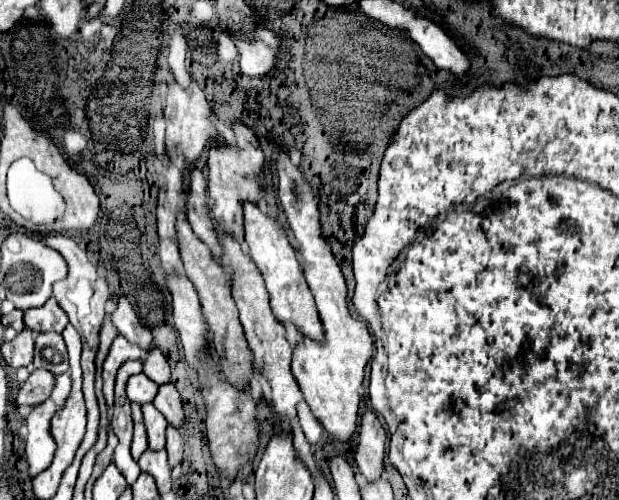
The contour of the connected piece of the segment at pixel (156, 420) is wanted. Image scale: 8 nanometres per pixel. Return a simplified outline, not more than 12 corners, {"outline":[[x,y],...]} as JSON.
{"outline":[[145,404],[149,450],[165,448],[165,418],[153,404]]}

